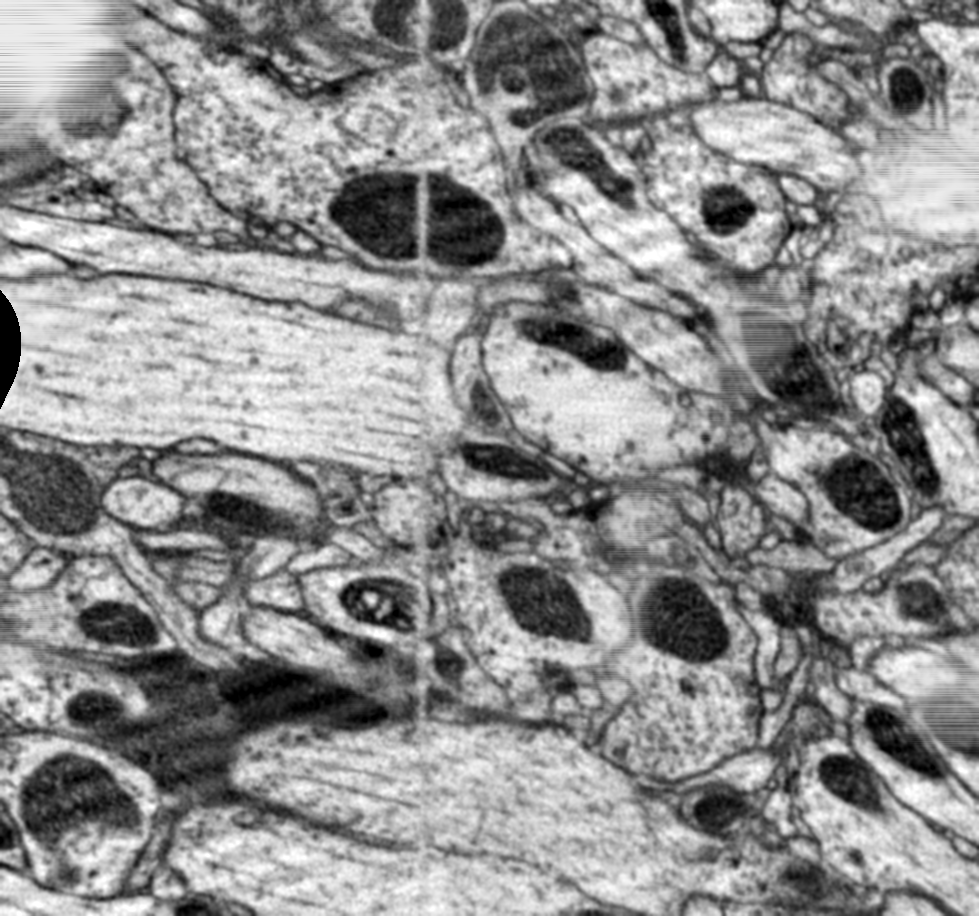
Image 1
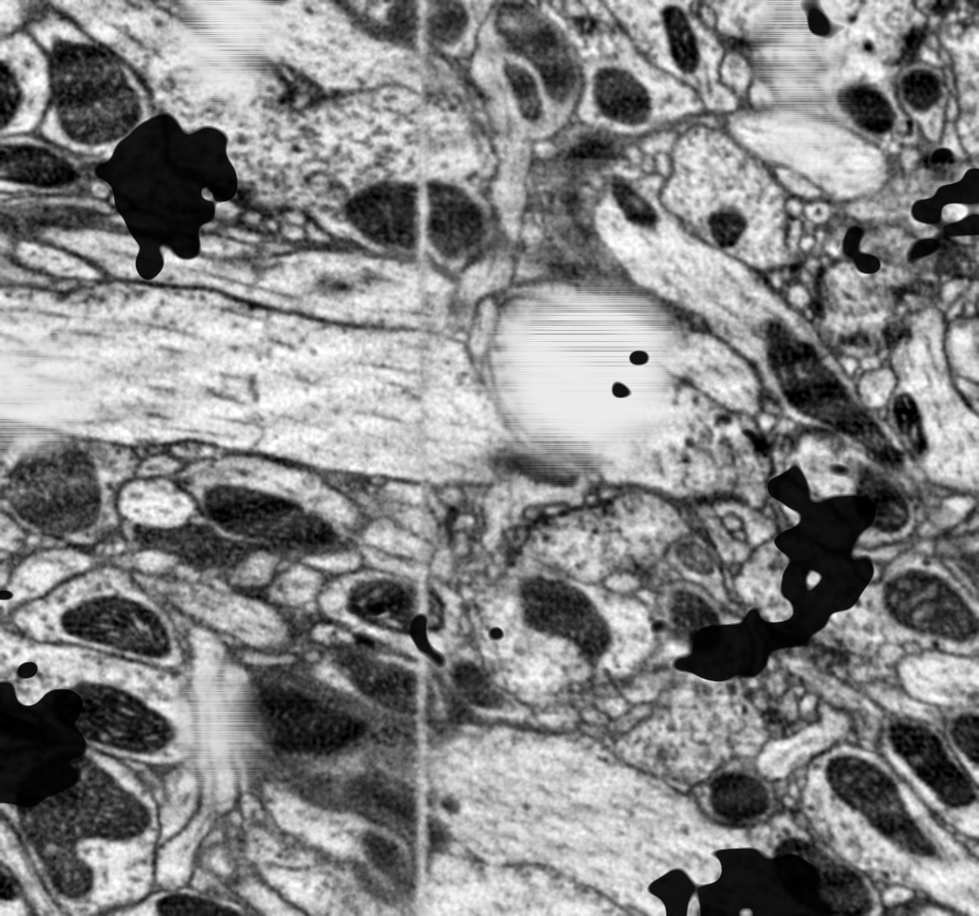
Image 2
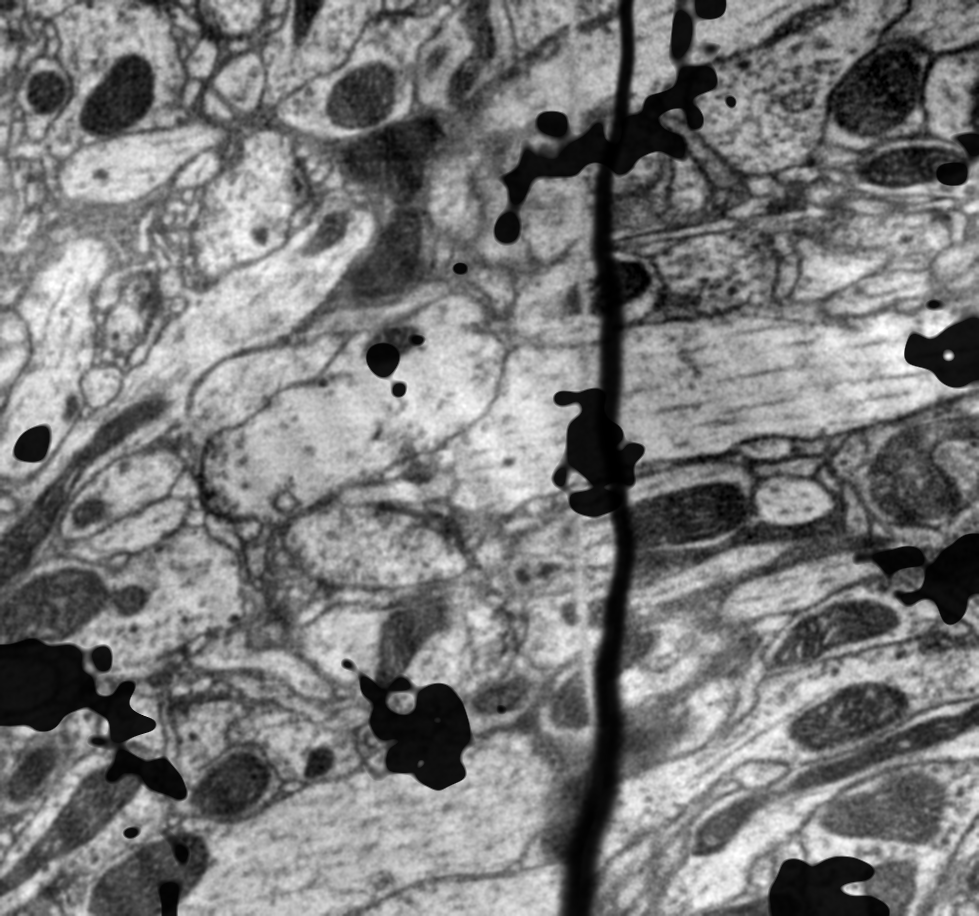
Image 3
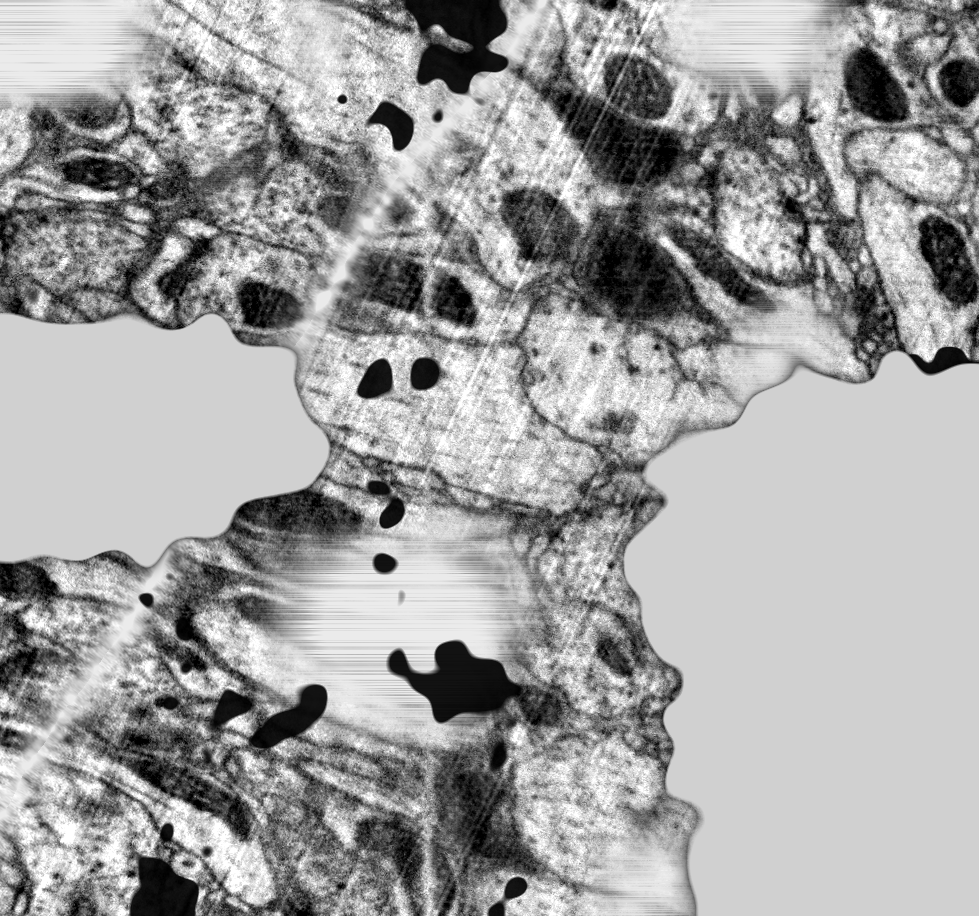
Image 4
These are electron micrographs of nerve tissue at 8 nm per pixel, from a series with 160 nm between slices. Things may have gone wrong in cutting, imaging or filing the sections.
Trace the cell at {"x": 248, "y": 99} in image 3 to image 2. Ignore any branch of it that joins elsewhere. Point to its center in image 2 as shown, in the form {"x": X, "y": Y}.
{"x": 737, "y": 73}

